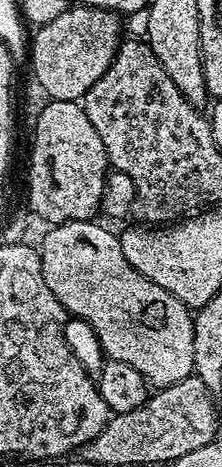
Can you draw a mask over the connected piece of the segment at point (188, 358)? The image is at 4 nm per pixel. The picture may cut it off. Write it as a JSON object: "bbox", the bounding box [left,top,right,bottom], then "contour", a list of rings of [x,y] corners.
{"bbox":[39,220,195,386],"contour":[[[78,220],[68,224],[51,227],[45,238],[39,257],[43,263],[43,277],[53,290],[57,302],[72,317],[80,316],[85,323],[91,324],[99,344],[112,360],[120,360],[143,375],[151,386],[164,386],[177,382],[195,370],[195,322],[192,309],[183,304],[169,290],[161,290],[157,282],[145,278],[133,266],[121,250],[118,235],[102,228],[95,220]]]}

